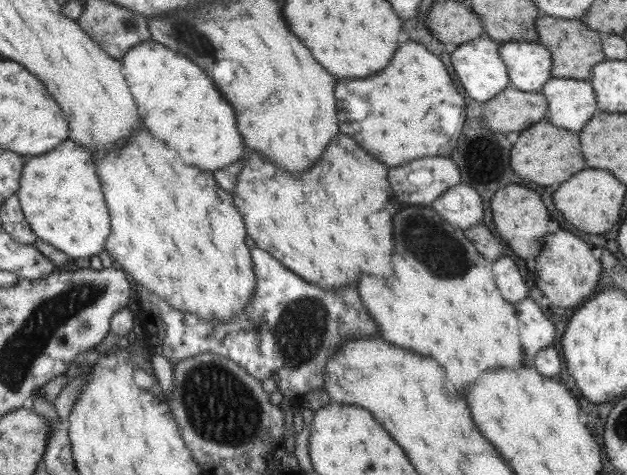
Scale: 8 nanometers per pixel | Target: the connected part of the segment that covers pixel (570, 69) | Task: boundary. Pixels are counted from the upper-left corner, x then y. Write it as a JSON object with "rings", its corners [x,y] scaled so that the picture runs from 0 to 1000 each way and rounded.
{"rings":[[[860,36],[853,44],[853,61],[860,74],[860,91],[876,105],[880,139],[879,164],[914,164],[915,168],[939,168],[944,141],[965,128],[959,112],[955,78],[927,44],[898,44],[882,36]]]}

